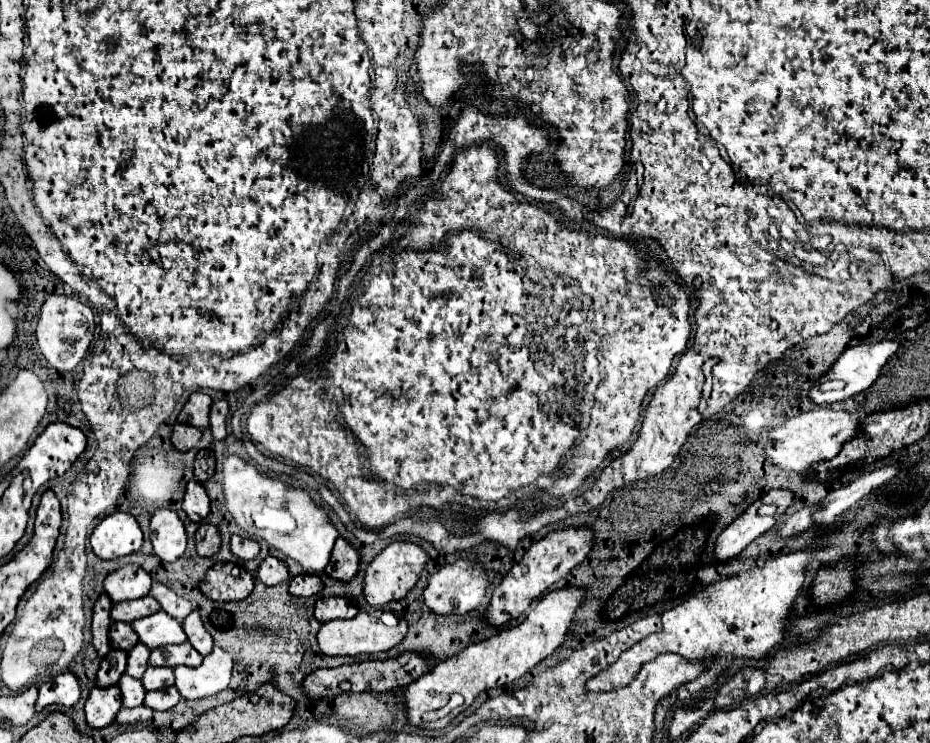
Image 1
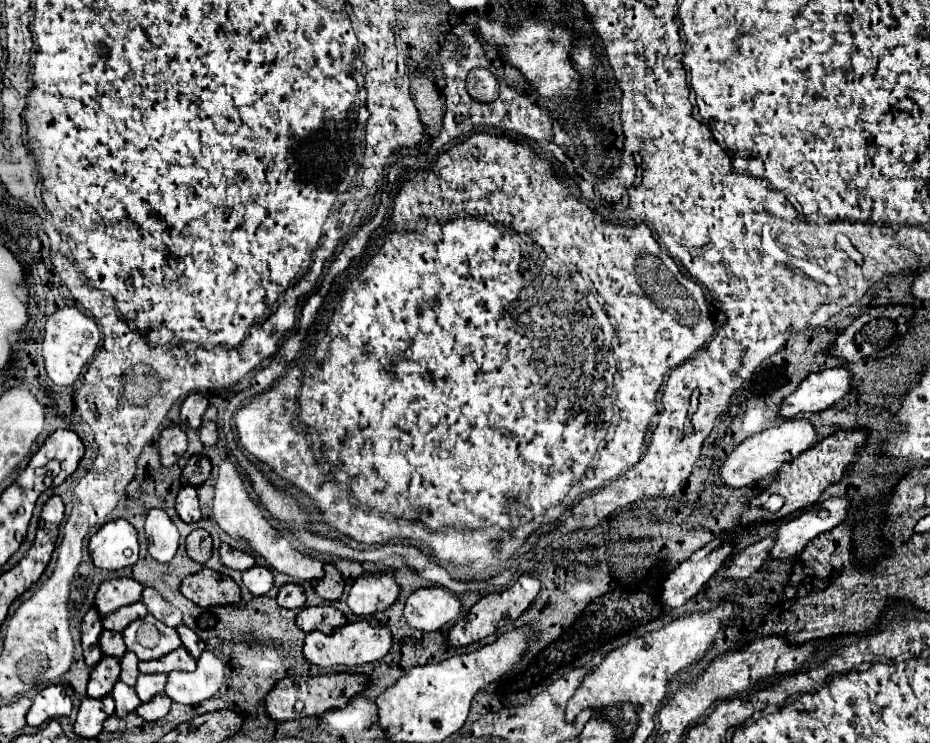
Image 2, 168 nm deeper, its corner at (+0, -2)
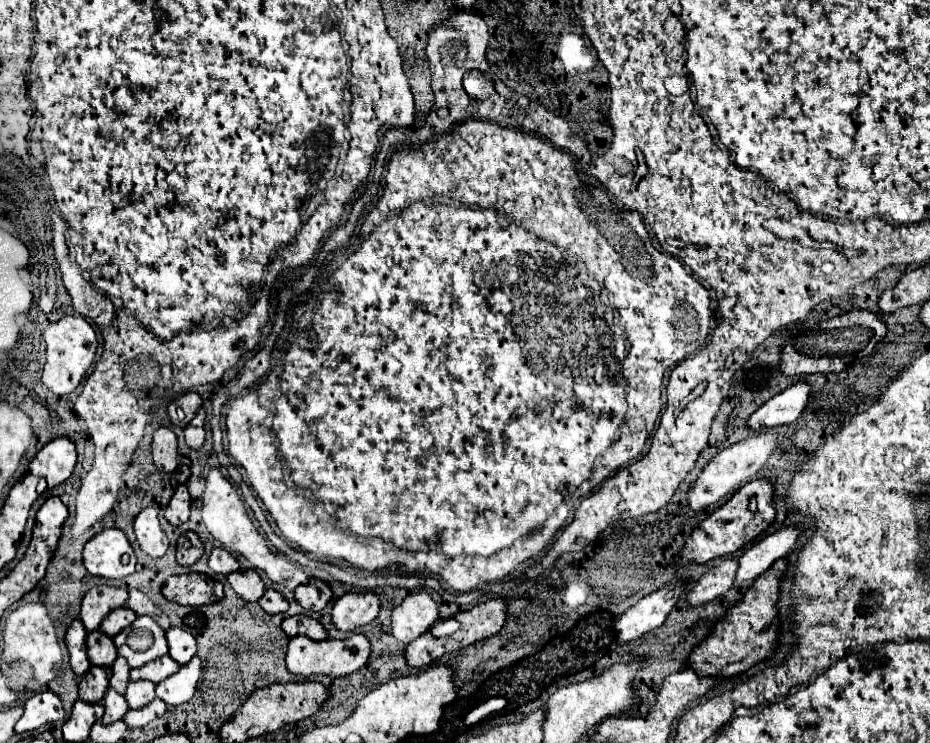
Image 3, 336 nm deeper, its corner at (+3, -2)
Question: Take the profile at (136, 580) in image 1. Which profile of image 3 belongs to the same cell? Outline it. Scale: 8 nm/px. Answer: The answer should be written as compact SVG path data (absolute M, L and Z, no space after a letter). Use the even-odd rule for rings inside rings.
M98 584L94 586L82 600L82 612L80 620L88 632L96 630L100 622L114 610L126 604L128 590L126 588L116 588L116 586L106 586Z

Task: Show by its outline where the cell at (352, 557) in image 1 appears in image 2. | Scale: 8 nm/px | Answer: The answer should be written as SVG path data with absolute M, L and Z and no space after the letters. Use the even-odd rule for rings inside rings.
M325 564L325 576L311 582L315 592L325 598L325 600L337 600L341 594L343 594L343 578L341 578L341 572L333 566L333 564Z

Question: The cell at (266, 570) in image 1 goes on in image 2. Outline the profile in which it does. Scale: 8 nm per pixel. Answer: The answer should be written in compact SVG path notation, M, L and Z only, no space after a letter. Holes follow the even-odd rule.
M253 566L243 572L243 584L253 596L265 596L273 588L273 574L265 566Z

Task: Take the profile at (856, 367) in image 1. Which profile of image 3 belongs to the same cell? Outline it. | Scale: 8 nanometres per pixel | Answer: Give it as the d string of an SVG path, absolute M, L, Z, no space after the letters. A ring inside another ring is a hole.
M796 382L788 386L784 392L776 394L768 402L764 402L750 418L748 426L752 430L766 430L780 424L790 424L802 416L806 410L806 404L812 394L810 382Z

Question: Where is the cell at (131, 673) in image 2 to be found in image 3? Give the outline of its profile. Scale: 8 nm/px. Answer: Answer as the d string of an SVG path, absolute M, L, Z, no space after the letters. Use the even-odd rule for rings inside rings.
M122 656L116 658L116 662L112 664L112 678L110 678L110 686L124 694L126 692L126 686L130 682L130 666L126 664L126 660L122 660Z

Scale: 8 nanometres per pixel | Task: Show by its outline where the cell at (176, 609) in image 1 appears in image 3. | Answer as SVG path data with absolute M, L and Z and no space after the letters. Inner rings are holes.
M130 590L128 608L132 608L136 614L148 614L148 616L152 616L160 624L160 628L164 628L164 630L168 630L172 626L170 618L146 594L142 594L140 590Z

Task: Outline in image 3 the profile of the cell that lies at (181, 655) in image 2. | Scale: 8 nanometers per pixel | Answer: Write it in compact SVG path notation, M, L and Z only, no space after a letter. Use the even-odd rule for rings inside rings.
M166 654L160 660L154 660L154 662L142 666L142 668L132 670L130 680L150 680L150 682L158 684L160 680L168 678L170 674L174 674L178 670L180 670L180 664L170 654Z

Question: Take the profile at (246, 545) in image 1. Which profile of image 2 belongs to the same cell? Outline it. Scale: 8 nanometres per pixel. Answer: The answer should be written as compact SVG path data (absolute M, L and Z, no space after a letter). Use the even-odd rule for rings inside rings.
M221 544L219 554L221 554L221 564L223 566L239 570L239 572L245 572L247 568L255 566L255 558L251 554L241 552L241 550L233 550L229 544Z

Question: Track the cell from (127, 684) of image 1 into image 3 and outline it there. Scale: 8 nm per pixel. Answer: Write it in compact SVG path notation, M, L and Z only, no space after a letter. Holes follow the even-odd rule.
M108 688L106 694L104 694L104 700L102 700L106 712L102 716L102 724L112 724L116 720L122 720L122 716L128 712L128 704L126 704L126 698L118 692L114 692L114 688Z

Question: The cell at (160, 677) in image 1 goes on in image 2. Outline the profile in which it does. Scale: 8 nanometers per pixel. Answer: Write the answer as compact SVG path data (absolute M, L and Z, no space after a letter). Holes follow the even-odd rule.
M139 674L135 692L141 698L141 702L149 702L153 696L161 694L165 688L165 680L167 676L161 676L161 674Z

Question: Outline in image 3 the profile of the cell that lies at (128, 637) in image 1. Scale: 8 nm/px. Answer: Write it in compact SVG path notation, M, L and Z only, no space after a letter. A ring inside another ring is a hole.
M94 630L88 634L88 658L94 666L112 666L118 658L118 652L114 648L114 642L110 636L106 636L100 630Z

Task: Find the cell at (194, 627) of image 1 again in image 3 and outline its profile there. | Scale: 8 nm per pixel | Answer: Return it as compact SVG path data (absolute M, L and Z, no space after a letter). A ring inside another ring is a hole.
M170 628L166 632L166 640L170 656L174 656L174 660L178 660L180 664L186 664L196 654L196 638L190 632L184 632L180 628Z

